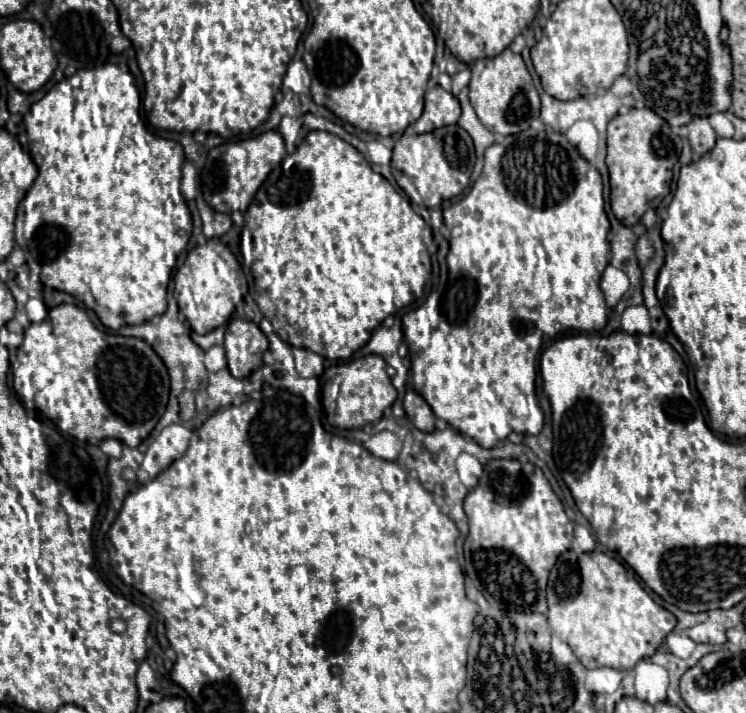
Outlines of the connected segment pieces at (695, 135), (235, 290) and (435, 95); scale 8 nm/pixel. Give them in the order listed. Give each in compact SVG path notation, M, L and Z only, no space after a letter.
M694 116L692 122L688 124L688 132L690 132L688 140L690 140L690 146L692 146L694 158L706 154L714 146L714 142L718 138L704 116Z
M210 238L204 246L192 248L174 276L174 298L192 330L198 334L226 324L247 292L247 280L238 260L220 238Z
M434 86L426 92L426 106L422 116L414 122L414 130L418 134L442 128L442 126L452 126L458 122L462 110L460 102L456 96L446 92L440 86Z

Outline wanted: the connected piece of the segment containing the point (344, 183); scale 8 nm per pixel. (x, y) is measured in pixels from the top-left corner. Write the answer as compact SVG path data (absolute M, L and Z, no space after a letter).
M314 130L314 132L310 132L306 136L302 146L298 146L298 150L294 154L286 156L282 160L282 164L276 170L272 170L272 174L264 180L264 184L256 192L254 202L244 212L240 249L243 261L252 262L250 268L252 274L254 274L254 280L256 280L256 296L254 296L254 300L256 300L260 312L264 314L264 318L268 318L272 322L274 332L284 342L288 342L290 346L306 348L306 350L312 350L312 352L316 352L320 356L324 352L324 356L330 358L330 360L346 360L350 359L356 350L360 350L370 340L372 330L376 326L380 326L386 316L398 312L400 308L408 306L410 302L415 300L413 292L418 292L418 298L422 296L426 278L430 276L430 254L427 250L427 241L429 240L433 240L431 228L421 216L414 212L405 194L397 191L384 176L376 174L370 168L368 160L354 146L350 146L348 142L344 142L342 138L338 138L338 136L330 134L330 132Z

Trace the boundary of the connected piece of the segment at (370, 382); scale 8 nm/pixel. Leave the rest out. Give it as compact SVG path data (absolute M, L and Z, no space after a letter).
M376 354L331 366L325 370L325 374L326 380L321 388L322 405L328 422L342 430L354 430L376 422L396 400L396 388L386 374L386 362Z

